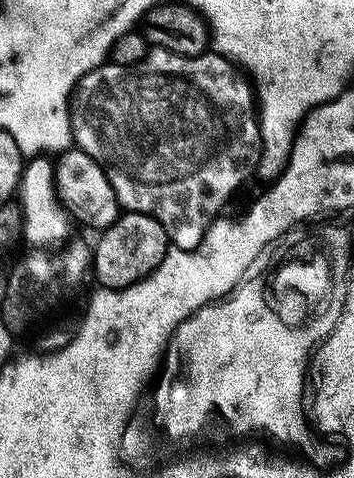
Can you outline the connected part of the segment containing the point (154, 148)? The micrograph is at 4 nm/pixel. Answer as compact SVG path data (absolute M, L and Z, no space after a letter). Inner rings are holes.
M161 48L147 49L145 56L131 66L115 66L103 64L92 72L85 74L70 99L70 127L74 133L73 145L83 150L96 164L102 166L108 176L108 184L112 184L112 192L116 192L116 200L123 211L131 214L147 214L155 218L170 237L173 249L194 250L204 240L206 230L214 223L214 219L223 213L226 201L245 184L255 177L260 156L262 155L262 137L258 127L256 113L256 95L251 83L244 77L243 71L229 62L222 55L207 52L200 56L180 56L176 52L168 52Z

